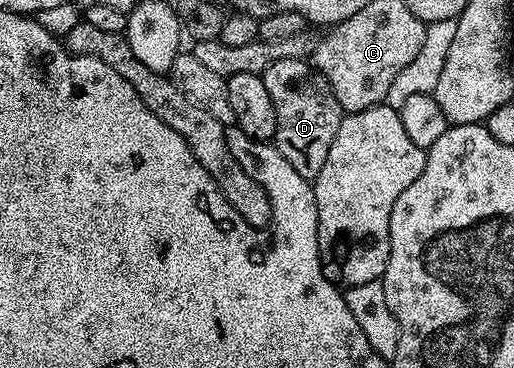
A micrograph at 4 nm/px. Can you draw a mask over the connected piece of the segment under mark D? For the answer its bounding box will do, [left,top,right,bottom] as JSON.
[261,58,345,180]

